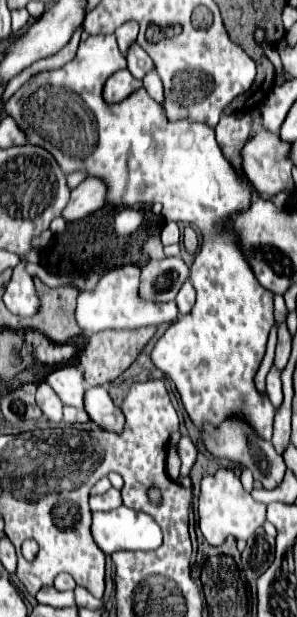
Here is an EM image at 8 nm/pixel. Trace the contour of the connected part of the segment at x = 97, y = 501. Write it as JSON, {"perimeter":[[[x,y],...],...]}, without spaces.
{"perimeter":[[[109,489],[103,495],[95,495],[89,499],[91,511],[111,511],[121,505],[121,493],[117,489]]]}

